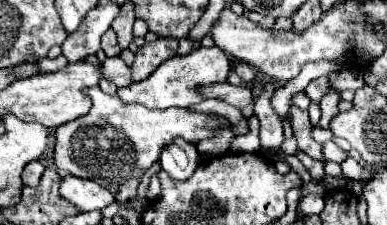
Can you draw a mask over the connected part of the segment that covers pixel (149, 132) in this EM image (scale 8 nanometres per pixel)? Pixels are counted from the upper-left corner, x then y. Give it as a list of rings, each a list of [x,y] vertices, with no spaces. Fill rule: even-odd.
[[[88,87],[82,89],[82,93],[92,99],[92,109],[54,131],[54,165],[68,175],[92,179],[104,189],[110,189],[120,205],[136,195],[142,175],[152,163],[158,161],[158,155],[174,137],[184,137],[186,141],[198,143],[230,127],[228,119],[224,117],[190,113],[188,109],[178,107],[164,111],[150,111],[142,105],[126,107],[116,95],[106,95],[100,87]],[[210,117],[222,121],[222,125],[218,129],[206,129],[206,121]]]

